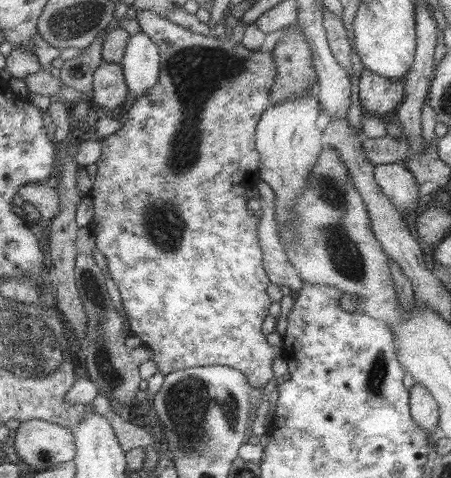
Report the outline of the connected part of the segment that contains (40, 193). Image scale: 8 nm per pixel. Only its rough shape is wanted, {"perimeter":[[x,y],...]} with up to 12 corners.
{"perimeter":[[27,184],[19,195],[53,221],[62,210],[59,190]]}

